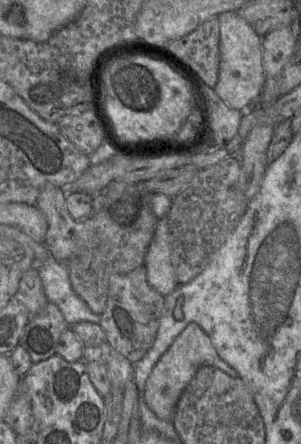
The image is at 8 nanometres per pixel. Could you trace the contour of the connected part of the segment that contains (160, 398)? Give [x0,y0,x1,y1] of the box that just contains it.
[144,323,219,420]

